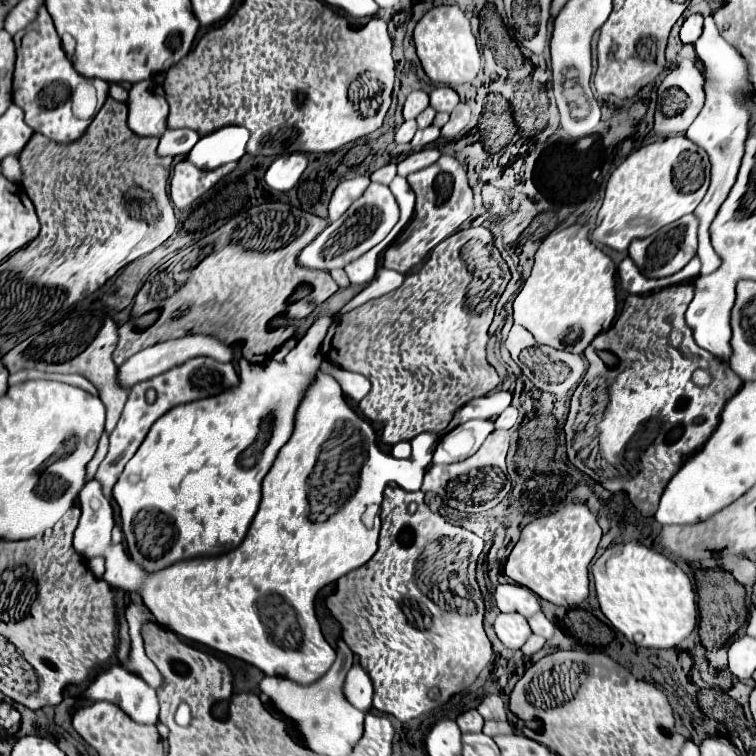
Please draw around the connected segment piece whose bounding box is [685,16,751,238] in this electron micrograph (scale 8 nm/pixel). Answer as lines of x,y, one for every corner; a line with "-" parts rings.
713,16
705,18
705,28
703,28
703,34
699,36
699,40
695,42
695,50
705,66
707,100
705,100
703,110
693,120
693,124
689,126
685,136
691,142
695,142
697,146
701,146
707,152
709,162
711,162
711,186
709,186
703,202
695,208
695,214
699,218
699,238
709,238
709,226
711,226
719,206
727,198
731,186
735,184
737,170
741,166
743,148
745,148
747,132
749,132
749,112
743,106
743,100
745,100
745,94
751,92
751,86
747,82
745,60
735,58
737,50
729,42
723,40
723,36
719,34
719,30
713,22

